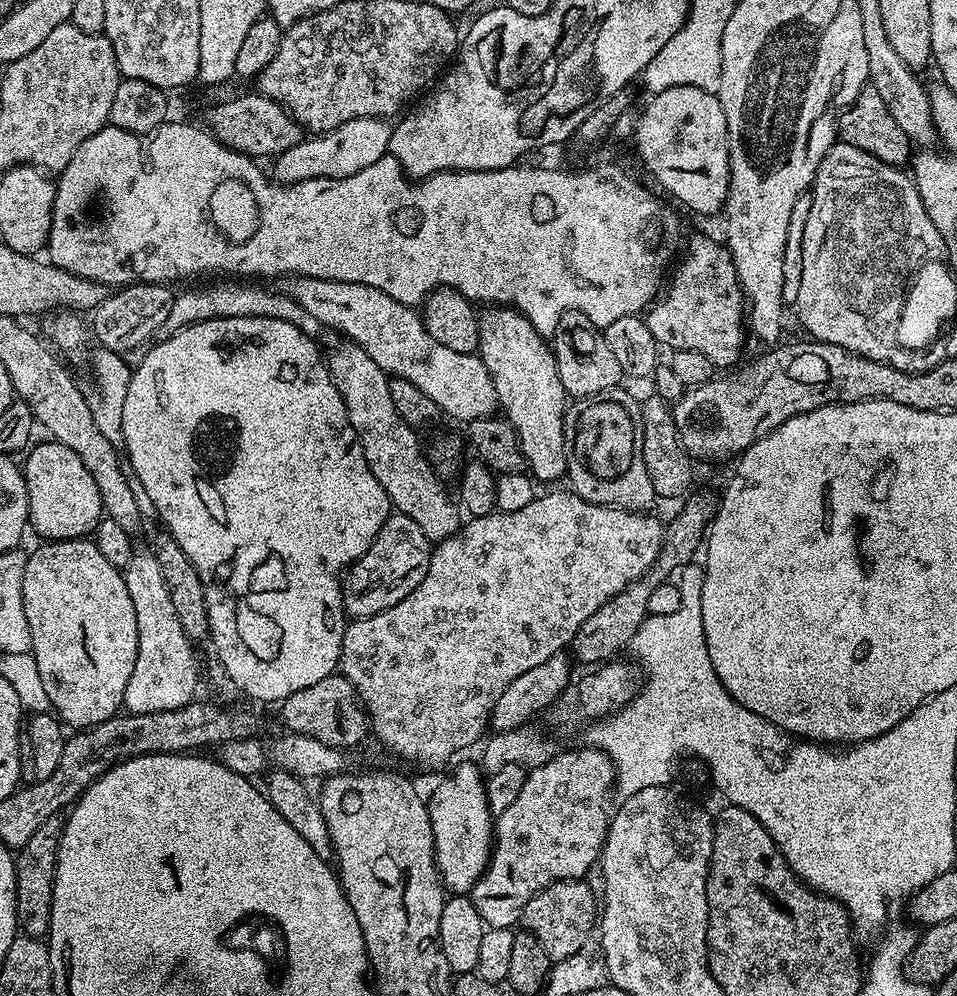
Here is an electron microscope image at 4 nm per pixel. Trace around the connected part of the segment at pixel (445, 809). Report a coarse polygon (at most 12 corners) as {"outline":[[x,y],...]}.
{"outline":[[460,764],[427,801],[440,882],[471,893],[488,869],[486,776]]}

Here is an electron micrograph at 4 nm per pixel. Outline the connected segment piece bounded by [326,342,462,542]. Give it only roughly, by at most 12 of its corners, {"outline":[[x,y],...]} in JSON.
{"outline":[[351,342],[326,356],[370,474],[439,542],[462,527],[394,410],[387,372]]}

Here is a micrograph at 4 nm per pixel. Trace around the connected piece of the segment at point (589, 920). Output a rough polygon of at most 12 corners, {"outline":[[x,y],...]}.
{"outline":[[559,880],[526,902],[522,924],[553,962],[593,939],[598,897]]}

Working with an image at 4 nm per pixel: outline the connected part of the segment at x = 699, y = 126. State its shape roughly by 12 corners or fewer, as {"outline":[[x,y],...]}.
{"outline":[[670,86],[639,113],[644,168],[700,216],[724,207],[726,114]]}

